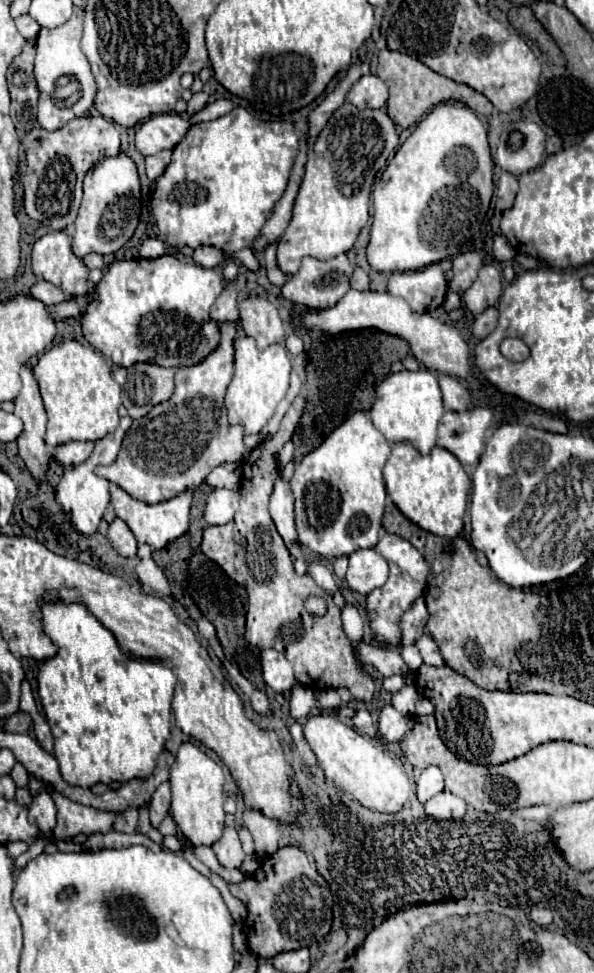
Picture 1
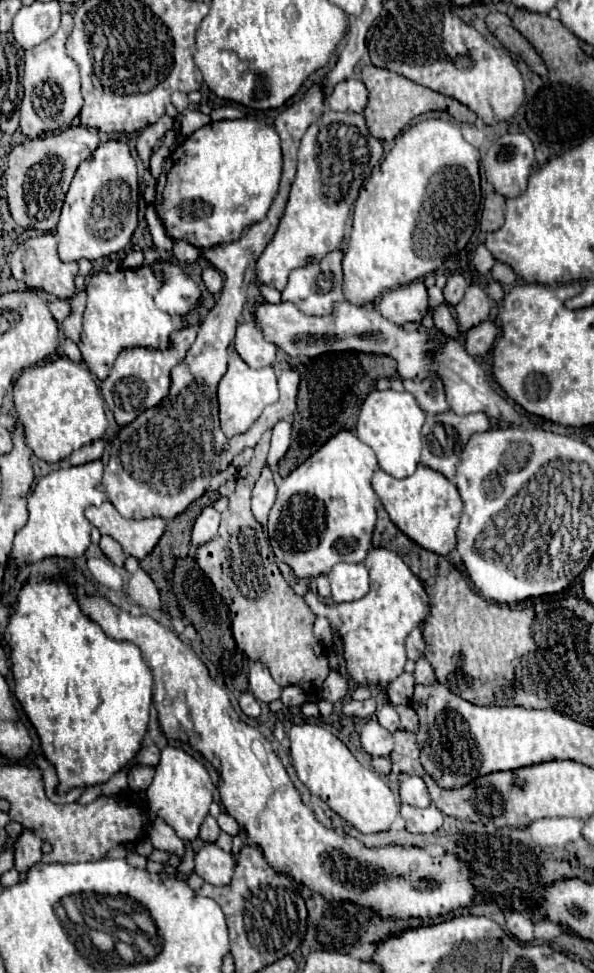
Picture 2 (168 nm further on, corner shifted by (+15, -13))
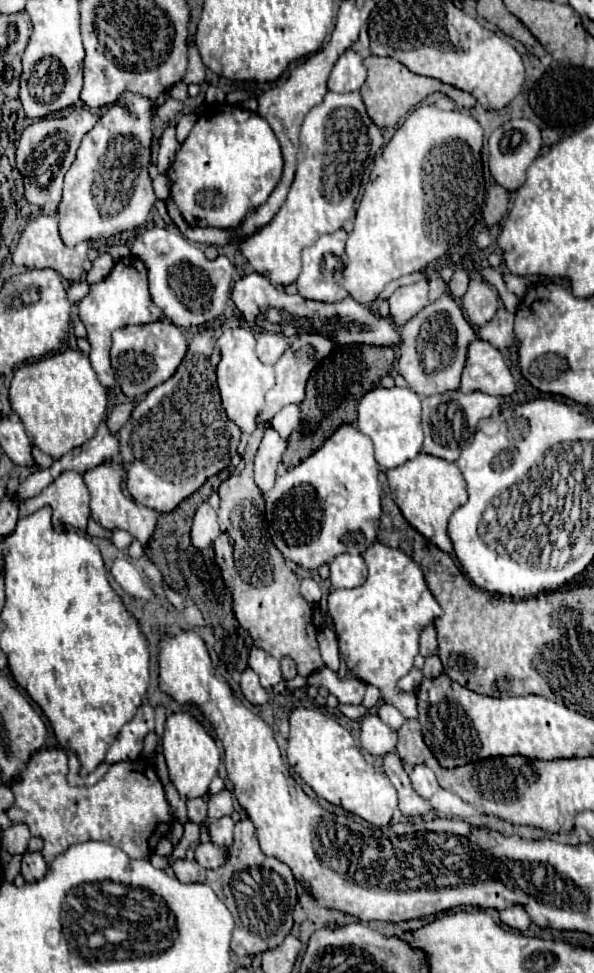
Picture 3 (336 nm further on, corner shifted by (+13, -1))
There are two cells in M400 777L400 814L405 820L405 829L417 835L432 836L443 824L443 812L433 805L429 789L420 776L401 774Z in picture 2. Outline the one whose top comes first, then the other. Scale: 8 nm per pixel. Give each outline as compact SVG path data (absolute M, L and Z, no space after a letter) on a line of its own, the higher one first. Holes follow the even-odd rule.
M401 774L400 777L400 802L418 808L428 808L432 801L425 781L414 775Z
M433 803L428 808L418 808L409 804L400 806L401 816L405 820L405 829L417 835L432 836L443 824L443 812Z

